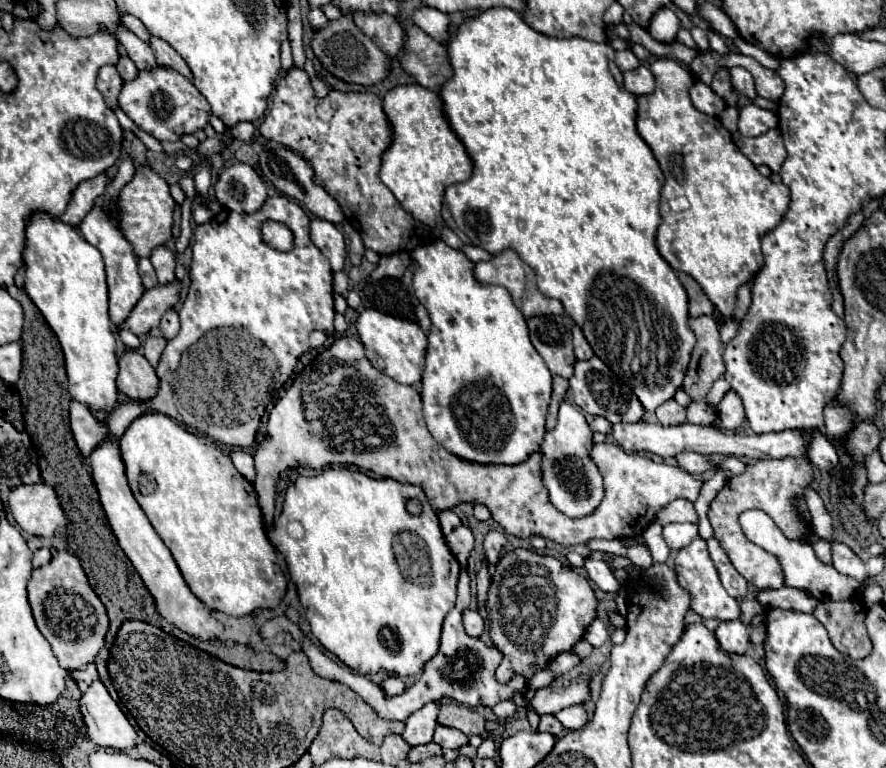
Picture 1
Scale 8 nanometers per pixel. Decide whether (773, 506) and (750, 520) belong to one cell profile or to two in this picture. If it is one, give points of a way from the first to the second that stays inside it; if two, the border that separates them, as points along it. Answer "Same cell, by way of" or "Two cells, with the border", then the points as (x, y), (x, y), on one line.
Two cells, with the border (784, 586), (784, 573), (777, 557), (747, 539), (739, 523), (739, 517), (745, 511), (760, 509), (773, 519), (787, 537), (806, 540)

